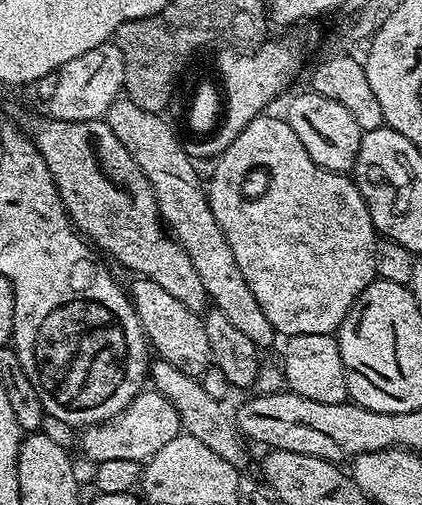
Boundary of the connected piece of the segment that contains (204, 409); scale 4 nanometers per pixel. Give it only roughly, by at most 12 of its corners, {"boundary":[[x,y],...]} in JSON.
{"boundary":[[155,359],[149,381],[183,431],[244,472],[247,443],[197,377]]}

